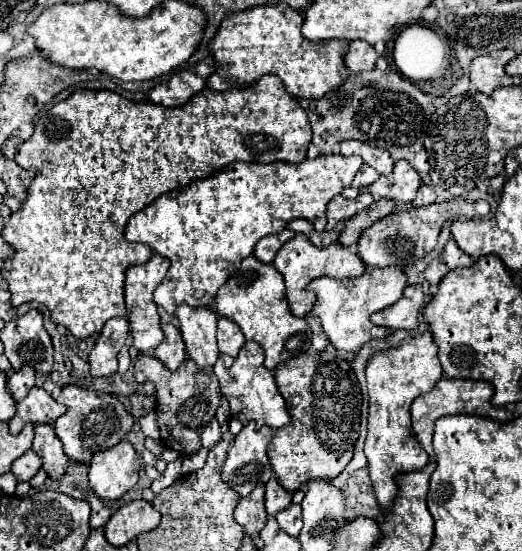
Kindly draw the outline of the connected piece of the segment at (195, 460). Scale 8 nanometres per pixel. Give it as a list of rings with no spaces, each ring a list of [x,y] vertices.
[[[200,448],[196,454],[186,456],[184,462],[182,462],[182,474],[188,474],[188,472],[198,470],[206,462],[206,456],[208,456],[208,448]]]

